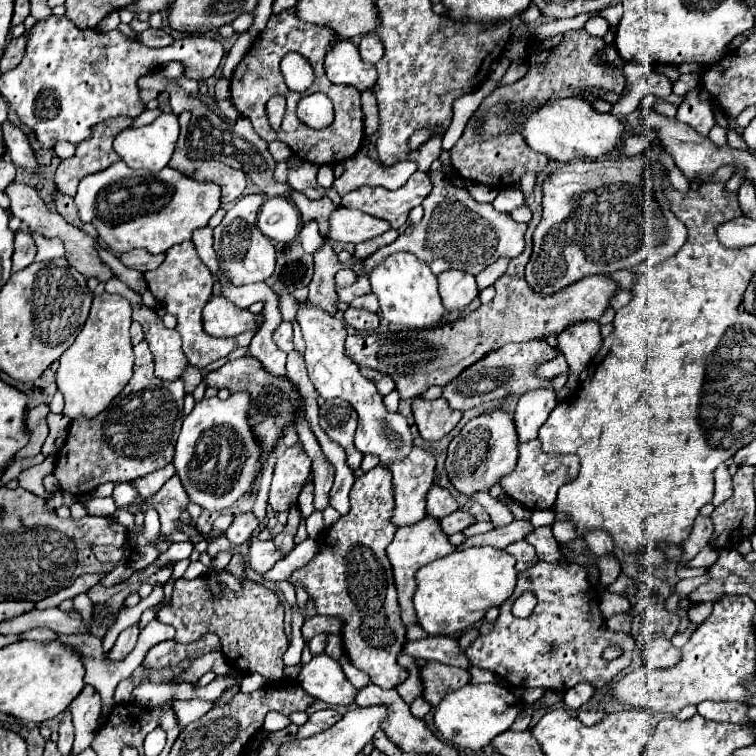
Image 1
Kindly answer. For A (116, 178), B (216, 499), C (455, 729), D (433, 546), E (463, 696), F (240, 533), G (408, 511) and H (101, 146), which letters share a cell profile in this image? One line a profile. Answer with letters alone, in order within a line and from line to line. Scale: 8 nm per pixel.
A
B
C E
D
F
G
H

